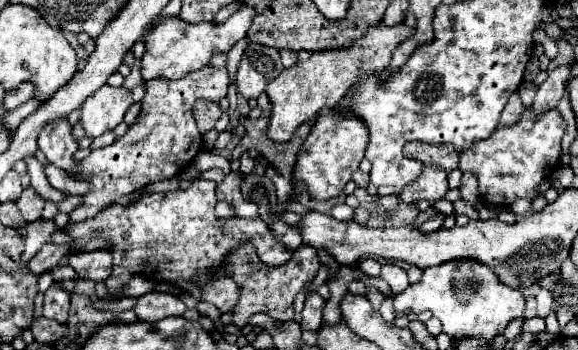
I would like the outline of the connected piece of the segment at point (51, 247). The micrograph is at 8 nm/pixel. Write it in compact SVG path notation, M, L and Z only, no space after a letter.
M48 243L44 245L30 261L28 261L28 267L34 275L40 275L56 265L62 263L62 259L70 253L70 245L54 245L54 243Z

